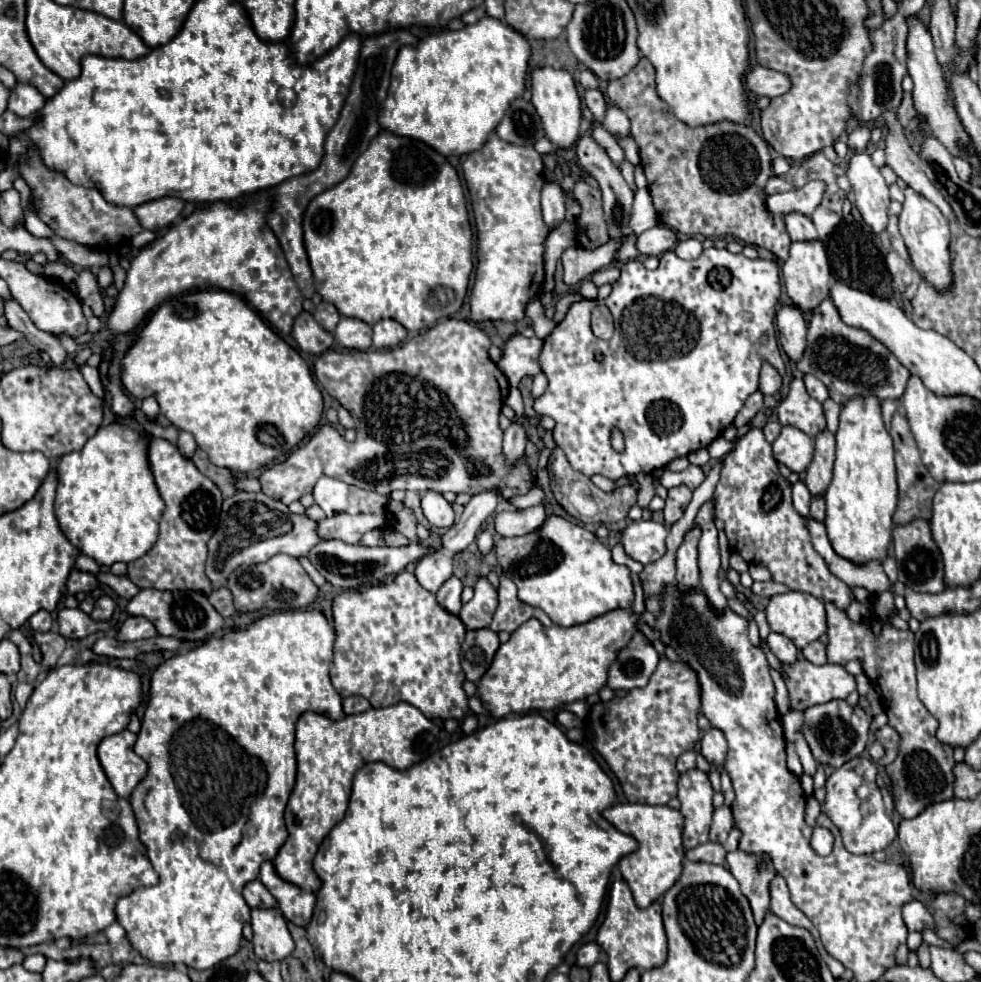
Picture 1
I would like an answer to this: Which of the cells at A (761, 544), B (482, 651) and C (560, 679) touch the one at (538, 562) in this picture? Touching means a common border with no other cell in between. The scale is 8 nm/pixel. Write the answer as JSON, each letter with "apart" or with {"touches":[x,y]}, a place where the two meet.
{"A":"apart","B":"apart","C":{"touches":[592,618]}}

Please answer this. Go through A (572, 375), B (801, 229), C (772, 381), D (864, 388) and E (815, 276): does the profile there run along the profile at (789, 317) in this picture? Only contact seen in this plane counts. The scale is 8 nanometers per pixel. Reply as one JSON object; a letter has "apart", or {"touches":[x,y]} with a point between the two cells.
{"A":{"touches":[777,333]},"B":"apart","C":"apart","D":{"touches":[806,342]},"E":{"touches":[797,308]}}

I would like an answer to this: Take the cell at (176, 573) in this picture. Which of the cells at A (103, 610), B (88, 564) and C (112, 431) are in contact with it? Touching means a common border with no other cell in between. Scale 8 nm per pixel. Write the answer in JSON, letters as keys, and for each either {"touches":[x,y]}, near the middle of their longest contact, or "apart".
{"A":"apart","B":"apart","C":{"touches":[161,498]}}

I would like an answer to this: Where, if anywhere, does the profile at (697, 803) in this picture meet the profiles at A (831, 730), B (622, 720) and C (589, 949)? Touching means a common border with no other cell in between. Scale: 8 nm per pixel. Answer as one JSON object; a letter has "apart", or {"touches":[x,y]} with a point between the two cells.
{"A":"apart","B":{"touches":[677,785]},"C":"apart"}

